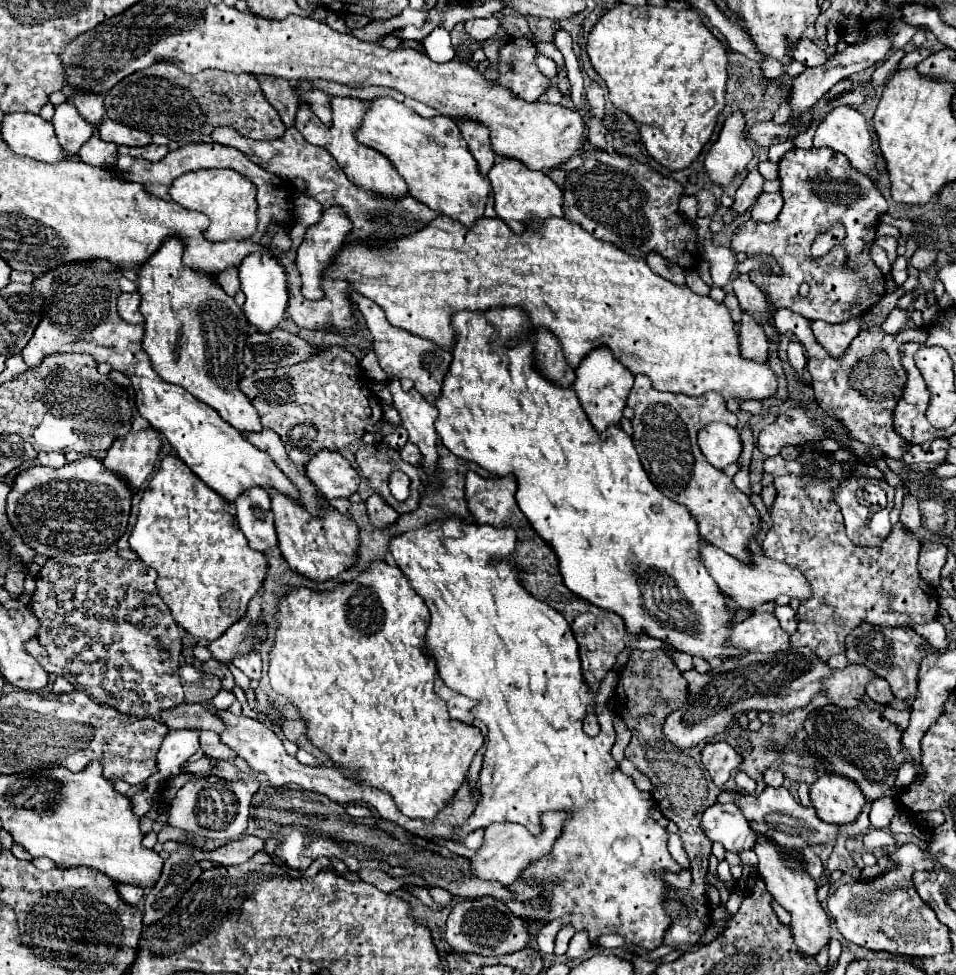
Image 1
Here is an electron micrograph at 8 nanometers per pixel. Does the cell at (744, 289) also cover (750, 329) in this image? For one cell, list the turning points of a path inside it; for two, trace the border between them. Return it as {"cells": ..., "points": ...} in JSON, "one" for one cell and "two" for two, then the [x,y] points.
{"cells":"two","points":[[743,311],[751,313],[751,315],[753,315],[755,319],[758,319],[759,321],[761,321],[761,323],[764,324],[766,336],[770,340]]}

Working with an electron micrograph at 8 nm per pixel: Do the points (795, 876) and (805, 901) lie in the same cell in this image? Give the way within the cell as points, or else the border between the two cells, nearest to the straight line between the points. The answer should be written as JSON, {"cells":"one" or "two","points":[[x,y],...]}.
{"cells":"one","points":[[795,890]]}

